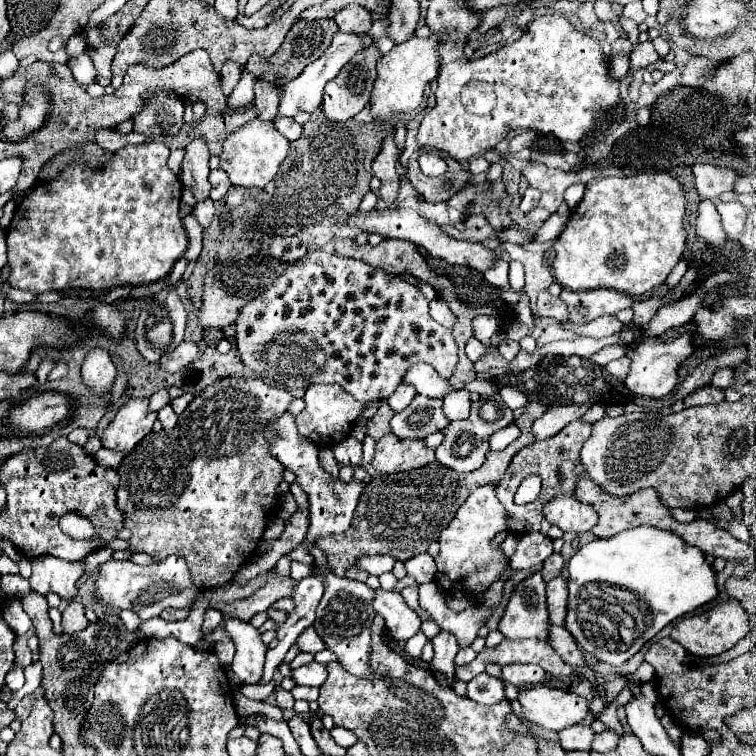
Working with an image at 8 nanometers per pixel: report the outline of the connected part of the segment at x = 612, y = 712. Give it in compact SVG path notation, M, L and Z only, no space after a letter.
M610 703L610 707L606 707L606 711L602 713L602 717L598 717L602 721L602 725L608 729L608 731L614 731L616 735L624 735L624 729L618 721L618 715L616 715L616 705Z

